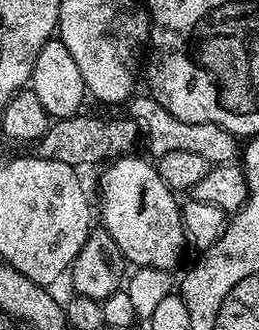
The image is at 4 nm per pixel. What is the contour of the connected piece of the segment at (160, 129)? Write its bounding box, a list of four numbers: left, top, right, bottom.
[126,95,238,166]

